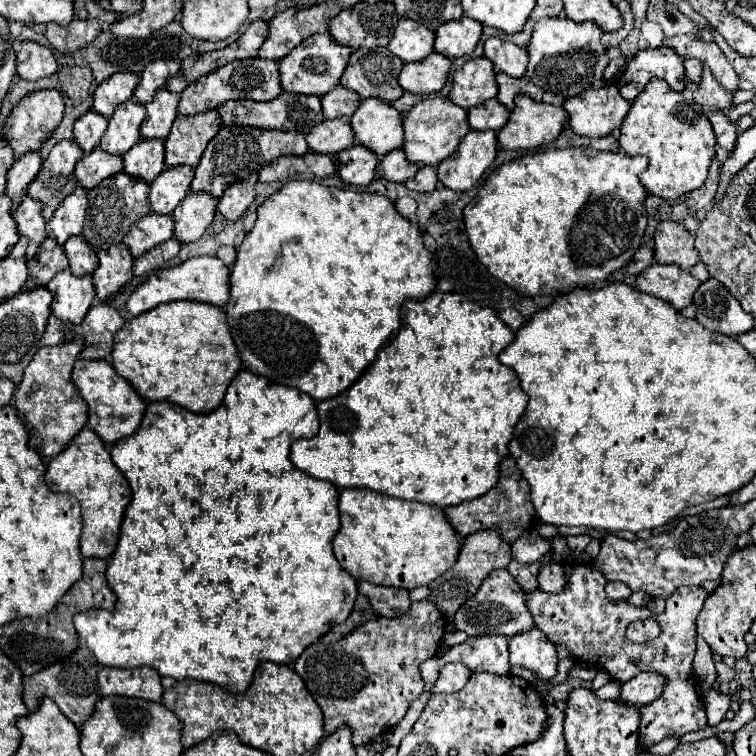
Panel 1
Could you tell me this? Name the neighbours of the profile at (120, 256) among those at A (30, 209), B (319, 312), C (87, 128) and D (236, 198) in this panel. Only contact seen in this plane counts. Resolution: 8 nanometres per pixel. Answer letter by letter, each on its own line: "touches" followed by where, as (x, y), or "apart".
A: apart
B: apart
C: apart
D: apart

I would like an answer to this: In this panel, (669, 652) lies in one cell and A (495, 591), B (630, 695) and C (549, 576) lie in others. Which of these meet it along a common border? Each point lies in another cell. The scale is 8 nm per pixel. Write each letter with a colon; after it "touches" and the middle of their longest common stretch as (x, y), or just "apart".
A: touches (530, 610)
B: touches (649, 672)
C: touches (563, 589)

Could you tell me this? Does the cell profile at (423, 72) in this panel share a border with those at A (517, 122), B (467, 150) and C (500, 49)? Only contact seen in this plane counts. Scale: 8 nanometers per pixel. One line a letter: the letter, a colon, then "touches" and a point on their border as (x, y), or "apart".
A: apart
B: apart
C: apart

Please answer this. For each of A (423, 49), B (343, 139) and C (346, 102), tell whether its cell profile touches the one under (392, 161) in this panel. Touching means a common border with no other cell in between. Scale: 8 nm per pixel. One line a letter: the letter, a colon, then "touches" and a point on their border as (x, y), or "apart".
A: apart
B: apart
C: apart

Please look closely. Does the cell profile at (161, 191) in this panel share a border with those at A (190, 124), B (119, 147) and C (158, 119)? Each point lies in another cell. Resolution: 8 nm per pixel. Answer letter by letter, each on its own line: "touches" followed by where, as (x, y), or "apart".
A: touches (181, 165)
B: apart
C: apart

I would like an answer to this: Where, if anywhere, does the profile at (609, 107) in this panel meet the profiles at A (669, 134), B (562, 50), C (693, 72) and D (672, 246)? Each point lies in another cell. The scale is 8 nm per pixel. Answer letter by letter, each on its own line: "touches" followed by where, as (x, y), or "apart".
A: touches (626, 115)
B: touches (583, 91)
C: apart
D: apart

